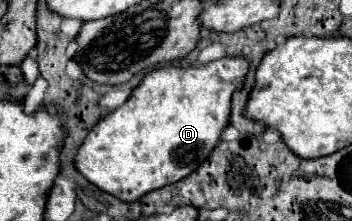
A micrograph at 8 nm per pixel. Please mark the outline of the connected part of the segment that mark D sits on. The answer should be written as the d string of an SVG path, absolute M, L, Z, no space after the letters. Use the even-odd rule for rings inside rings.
M225 56L209 64L191 64L185 68L163 66L149 72L133 90L131 98L107 114L101 124L91 130L91 136L87 136L79 148L79 154L75 156L77 170L97 188L113 194L123 202L133 202L151 190L179 182L181 178L195 172L213 152L213 148L219 146L221 132L229 126L231 98L235 92L243 90L247 72L249 60L239 56Z

